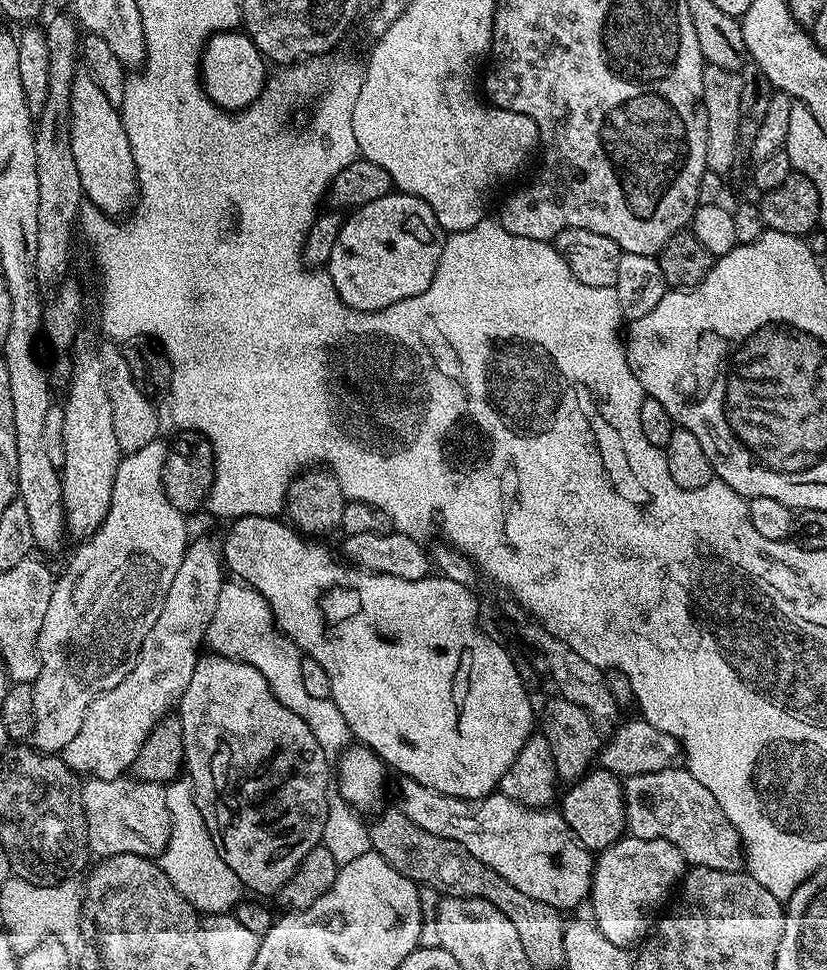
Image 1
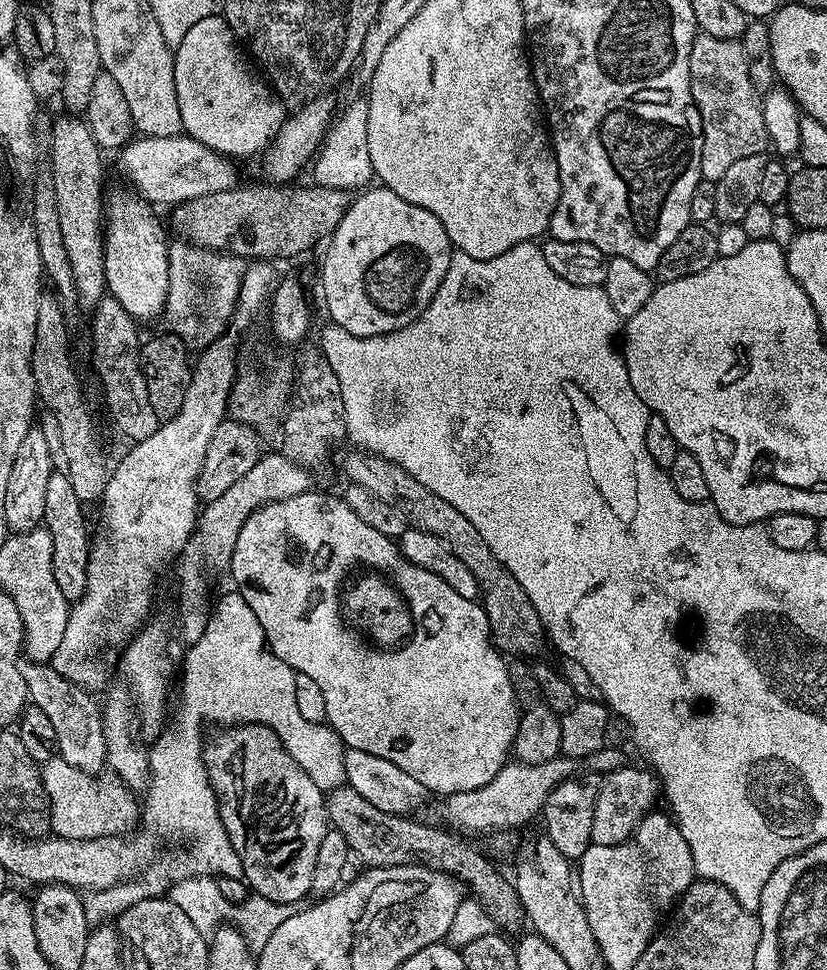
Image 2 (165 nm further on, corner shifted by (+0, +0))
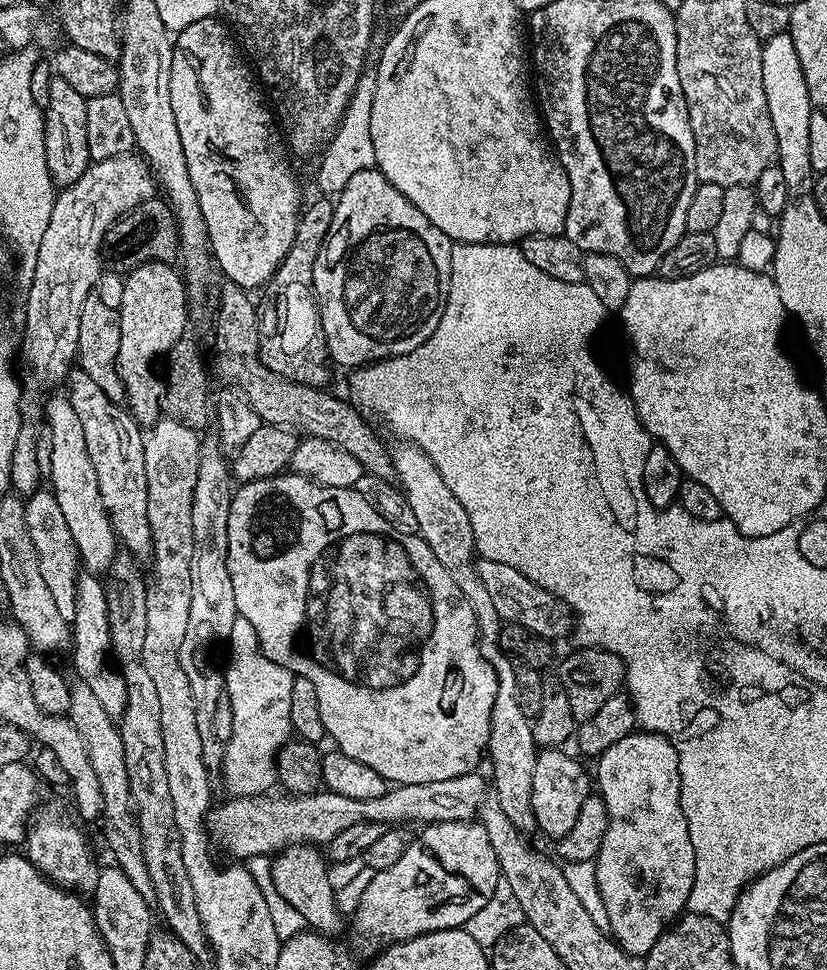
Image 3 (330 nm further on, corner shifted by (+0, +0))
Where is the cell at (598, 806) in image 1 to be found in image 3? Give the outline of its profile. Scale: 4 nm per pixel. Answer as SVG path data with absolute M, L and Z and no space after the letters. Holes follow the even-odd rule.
M546 748L537 755L534 762L534 790L530 790L536 828L544 831L552 842L558 842L563 836L570 834L574 822L578 822L582 802L586 802L586 798L590 795L589 769L587 772L570 753L564 751L568 750Z

